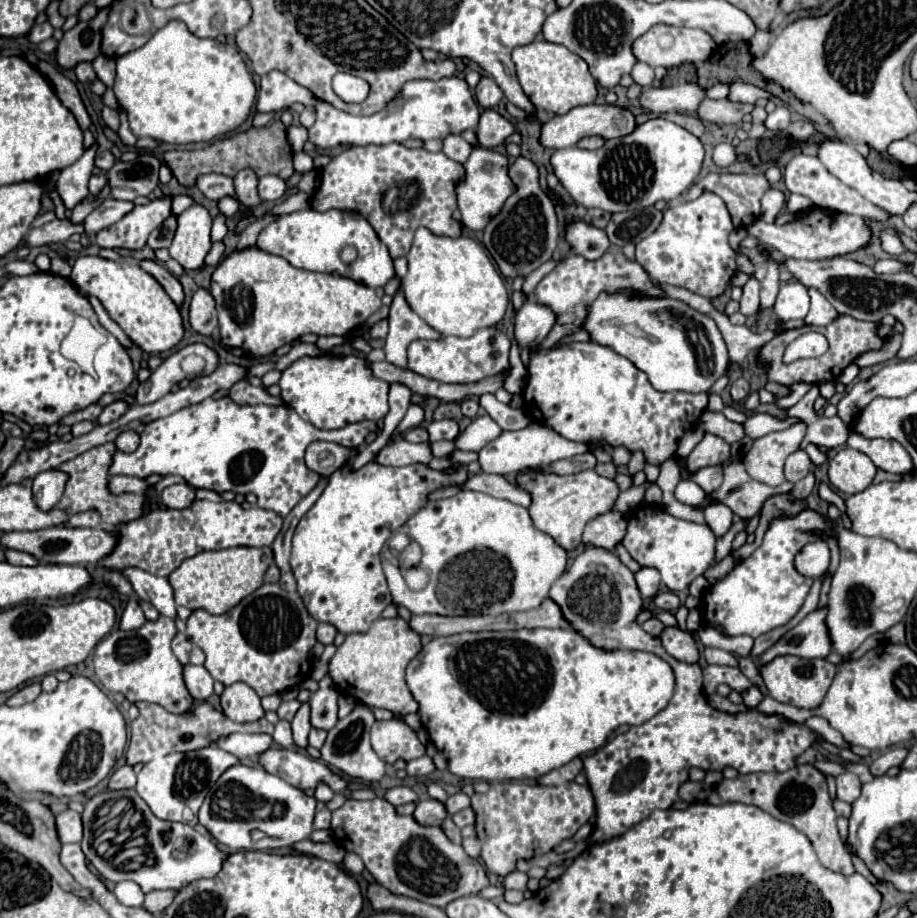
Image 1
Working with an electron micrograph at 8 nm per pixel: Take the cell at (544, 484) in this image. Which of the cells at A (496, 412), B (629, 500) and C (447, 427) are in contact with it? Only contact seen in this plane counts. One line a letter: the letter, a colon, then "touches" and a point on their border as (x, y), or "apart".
A: apart
B: touches (615, 500)
C: apart

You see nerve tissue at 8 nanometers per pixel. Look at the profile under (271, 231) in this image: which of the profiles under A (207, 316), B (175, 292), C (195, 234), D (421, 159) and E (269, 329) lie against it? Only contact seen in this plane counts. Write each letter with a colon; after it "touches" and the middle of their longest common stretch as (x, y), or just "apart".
A: apart
B: apart
C: apart
D: touches (363, 219)
E: touches (315, 271)

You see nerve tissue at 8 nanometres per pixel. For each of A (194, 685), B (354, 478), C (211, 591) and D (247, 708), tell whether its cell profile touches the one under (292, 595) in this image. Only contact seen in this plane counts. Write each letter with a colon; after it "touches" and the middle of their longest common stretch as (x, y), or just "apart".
A: touches (209, 672)
B: touches (290, 556)
C: touches (232, 607)
D: touches (247, 685)

